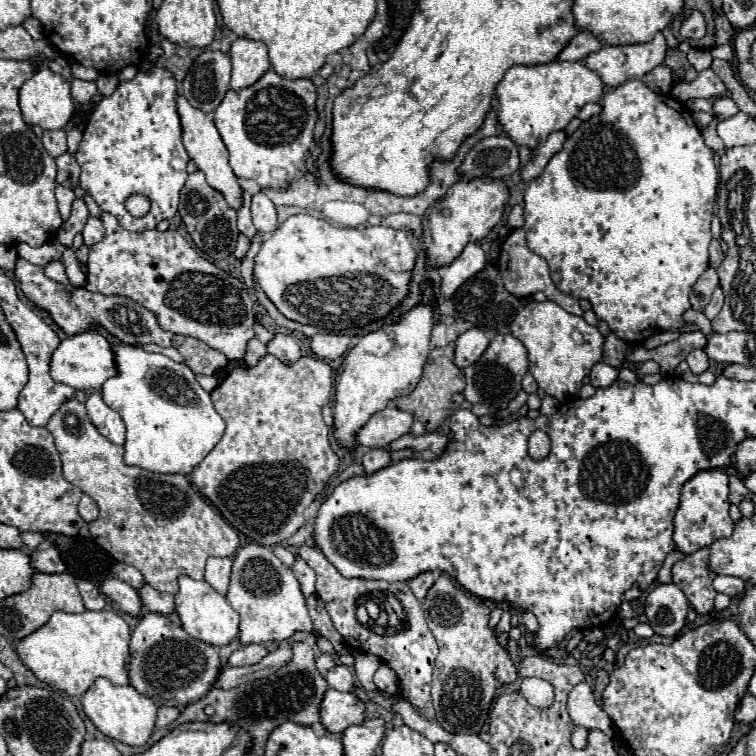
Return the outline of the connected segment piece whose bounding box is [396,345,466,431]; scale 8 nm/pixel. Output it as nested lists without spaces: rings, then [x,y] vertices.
[[[452,345],[432,349],[432,353],[430,353],[430,357],[428,357],[428,361],[424,365],[424,375],[422,375],[420,383],[416,385],[416,389],[410,395],[404,395],[404,397],[396,399],[398,409],[402,409],[406,413],[412,413],[414,419],[420,419],[424,423],[426,431],[436,431],[444,423],[444,419],[454,409],[452,395],[464,391],[464,385],[466,385],[464,383],[464,373],[454,365],[452,359],[454,359]]]

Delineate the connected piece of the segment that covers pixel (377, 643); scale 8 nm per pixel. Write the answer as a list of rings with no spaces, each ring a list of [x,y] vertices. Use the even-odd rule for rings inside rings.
[[[302,545],[298,549],[298,557],[302,557],[314,569],[314,573],[316,573],[316,595],[326,605],[326,611],[328,611],[336,631],[344,637],[346,645],[356,649],[356,651],[372,653],[372,655],[380,657],[390,669],[394,669],[396,675],[398,675],[398,681],[400,681],[402,697],[406,701],[410,701],[414,705],[414,709],[422,717],[426,717],[430,721],[434,717],[431,683],[434,659],[438,655],[438,645],[436,645],[436,639],[432,637],[432,633],[430,633],[430,629],[426,625],[420,601],[416,601],[416,597],[410,591],[408,583],[388,583],[388,581],[370,581],[370,579],[346,579],[346,577],[342,577],[338,573],[338,569],[316,547],[308,547],[308,545]],[[368,591],[388,591],[388,593],[396,595],[398,601],[404,607],[404,613],[406,613],[406,627],[404,629],[396,629],[396,631],[386,631],[386,633],[378,635],[378,633],[366,629],[366,625],[360,625],[358,619],[356,619],[356,603],[358,603],[358,597],[368,593]]]

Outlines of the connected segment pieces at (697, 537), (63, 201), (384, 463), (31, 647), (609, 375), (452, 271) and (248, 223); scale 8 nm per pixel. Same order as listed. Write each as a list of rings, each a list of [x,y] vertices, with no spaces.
[[[720,467],[704,469],[684,483],[680,507],[674,515],[674,535],[672,535],[678,551],[688,555],[702,547],[708,547],[712,541],[716,541],[720,537],[732,535],[734,521],[728,515],[728,507],[730,507],[728,493],[730,493],[728,473],[726,473],[726,469],[720,469]]]
[[[62,185],[56,187],[56,199],[58,199],[58,207],[60,207],[60,215],[62,219],[66,221],[70,217],[70,209],[72,209],[72,201],[76,199],[74,197],[74,191],[72,189],[66,189]]]
[[[370,449],[370,451],[364,455],[364,459],[362,459],[364,471],[366,471],[368,475],[372,475],[372,473],[384,469],[384,467],[388,467],[390,463],[392,463],[392,459],[390,459],[390,453],[388,453],[386,449]]]
[[[112,609],[64,613],[56,611],[46,625],[16,641],[20,661],[46,685],[56,687],[70,697],[84,695],[98,679],[106,677],[112,685],[128,685],[128,641],[130,627]]]
[[[596,363],[592,367],[592,373],[590,373],[590,383],[594,387],[608,387],[612,385],[614,381],[618,379],[618,369],[606,365],[606,363]]]
[[[468,243],[466,249],[462,251],[462,255],[448,267],[440,267],[440,275],[442,275],[442,293],[444,297],[452,297],[456,293],[456,289],[470,279],[474,273],[482,271],[486,265],[486,255],[482,251],[480,245],[476,243]]]
[[[242,189],[242,207],[238,209],[238,229],[248,237],[256,235],[256,227],[252,225],[252,215],[250,215],[250,193],[246,189]]]

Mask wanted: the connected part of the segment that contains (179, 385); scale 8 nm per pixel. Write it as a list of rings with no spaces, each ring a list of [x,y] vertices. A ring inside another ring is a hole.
[[[112,339],[110,345],[116,357],[116,377],[104,381],[102,399],[120,413],[126,425],[124,463],[154,473],[188,475],[224,435],[224,419],[216,413],[210,395],[200,387],[188,365],[136,345],[116,345]]]

